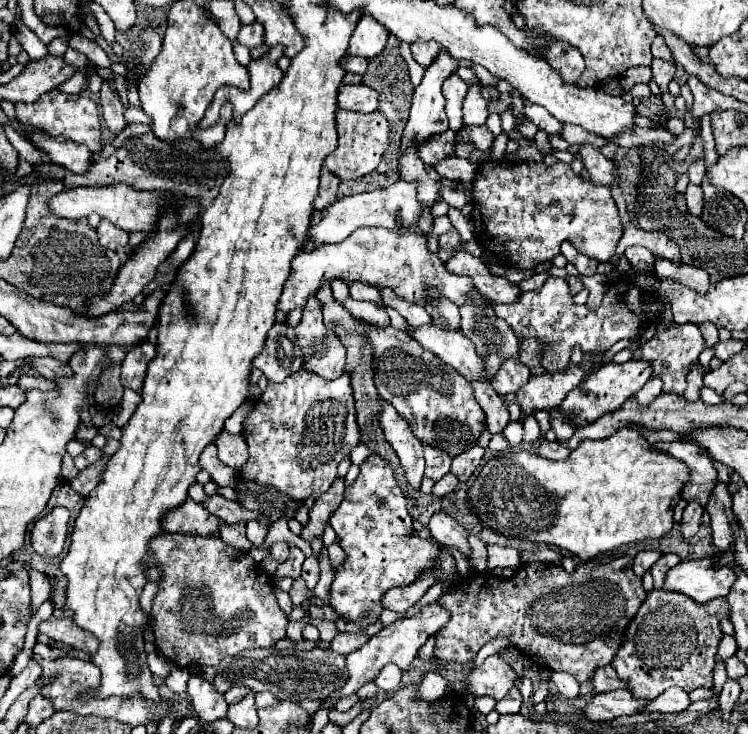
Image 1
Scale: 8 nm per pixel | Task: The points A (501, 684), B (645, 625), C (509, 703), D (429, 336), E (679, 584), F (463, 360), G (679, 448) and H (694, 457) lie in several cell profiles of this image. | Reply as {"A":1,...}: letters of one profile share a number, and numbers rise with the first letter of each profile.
{"A":1,"B":2,"C":3,"D":4,"E":5,"F":4,"G":6,"H":6}

